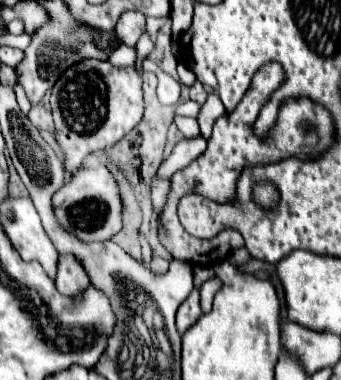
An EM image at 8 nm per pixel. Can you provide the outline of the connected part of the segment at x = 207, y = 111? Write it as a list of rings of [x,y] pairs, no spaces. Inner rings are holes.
[[[212,92],[212,94],[208,94],[208,100],[206,100],[204,106],[202,106],[200,118],[202,118],[204,122],[214,122],[214,120],[220,118],[224,112],[226,112],[226,110],[224,110],[224,104],[222,104],[222,102],[218,100],[218,96]]]

